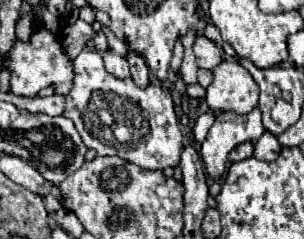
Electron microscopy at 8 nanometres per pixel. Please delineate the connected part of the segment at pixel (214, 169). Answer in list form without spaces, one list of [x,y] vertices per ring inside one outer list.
[[[259,108],[251,110],[249,114],[241,116],[235,112],[221,112],[215,116],[215,124],[209,128],[207,138],[201,144],[199,156],[205,164],[205,170],[209,178],[219,180],[227,166],[227,154],[247,142],[247,140],[259,140],[259,136],[265,132],[261,124],[261,112]]]

